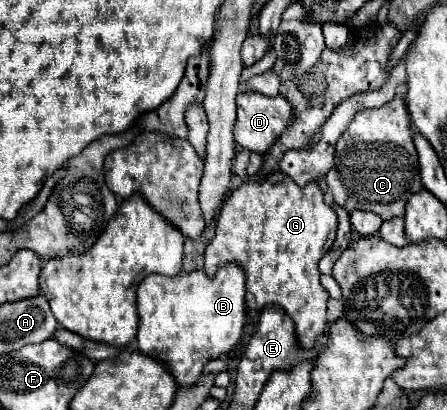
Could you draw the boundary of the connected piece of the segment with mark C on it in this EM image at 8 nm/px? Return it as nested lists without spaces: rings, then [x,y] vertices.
[[[402,97],[378,109],[364,109],[356,113],[350,127],[336,143],[336,167],[326,175],[328,189],[334,203],[348,213],[354,209],[372,211],[384,221],[402,217],[410,195],[422,189],[418,153],[410,131],[410,115]]]

